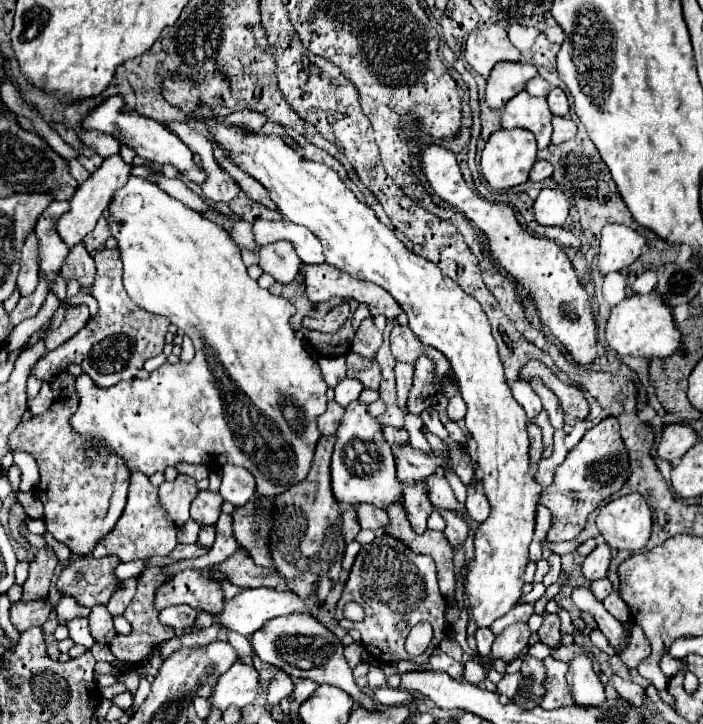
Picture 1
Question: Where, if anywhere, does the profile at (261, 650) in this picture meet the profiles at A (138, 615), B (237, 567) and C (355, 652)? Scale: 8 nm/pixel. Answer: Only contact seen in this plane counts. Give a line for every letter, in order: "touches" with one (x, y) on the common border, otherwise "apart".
A: apart
B: apart
C: touches (345, 659)

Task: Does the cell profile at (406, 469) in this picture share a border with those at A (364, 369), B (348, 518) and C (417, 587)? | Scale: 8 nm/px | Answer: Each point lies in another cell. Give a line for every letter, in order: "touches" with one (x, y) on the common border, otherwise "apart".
A: apart
B: apart
C: apart

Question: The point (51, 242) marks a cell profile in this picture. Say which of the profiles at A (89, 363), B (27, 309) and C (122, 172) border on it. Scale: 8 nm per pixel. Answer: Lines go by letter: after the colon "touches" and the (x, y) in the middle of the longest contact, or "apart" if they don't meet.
A: apart
B: touches (46, 285)
C: touches (56, 230)

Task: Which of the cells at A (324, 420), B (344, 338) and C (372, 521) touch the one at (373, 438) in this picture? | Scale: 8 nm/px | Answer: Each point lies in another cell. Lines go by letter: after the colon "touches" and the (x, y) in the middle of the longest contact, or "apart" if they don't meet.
A: touches (340, 422)
B: apart
C: touches (370, 503)

